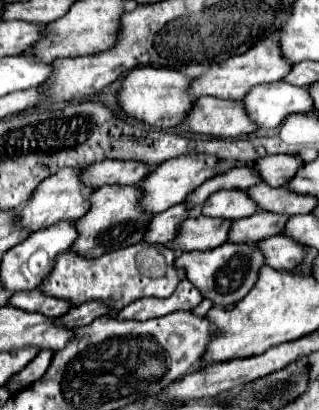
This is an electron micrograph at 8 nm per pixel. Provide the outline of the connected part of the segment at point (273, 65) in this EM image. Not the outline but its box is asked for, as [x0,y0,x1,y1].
[189,40,291,100]

